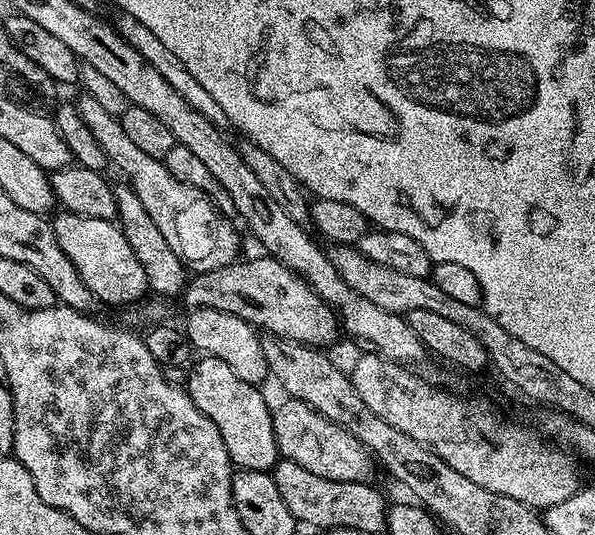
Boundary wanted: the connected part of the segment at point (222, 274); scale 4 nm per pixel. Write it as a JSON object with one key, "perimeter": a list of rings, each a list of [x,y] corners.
{"perimeter":[[[260,256],[250,261],[238,259],[227,267],[190,276],[183,289],[183,301],[189,304],[190,310],[226,309],[262,330],[265,328],[266,334],[278,339],[290,337],[293,343],[305,347],[326,347],[336,339],[337,333],[339,337],[337,314],[322,301],[305,279],[274,257]]]}

